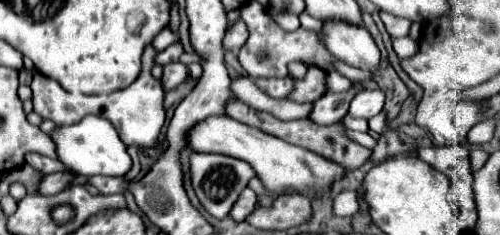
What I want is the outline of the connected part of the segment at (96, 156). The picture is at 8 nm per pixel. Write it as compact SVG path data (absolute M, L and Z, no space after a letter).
M73 124L57 128L51 138L57 142L59 162L69 166L79 176L125 176L131 168L127 146L121 142L111 124Z

